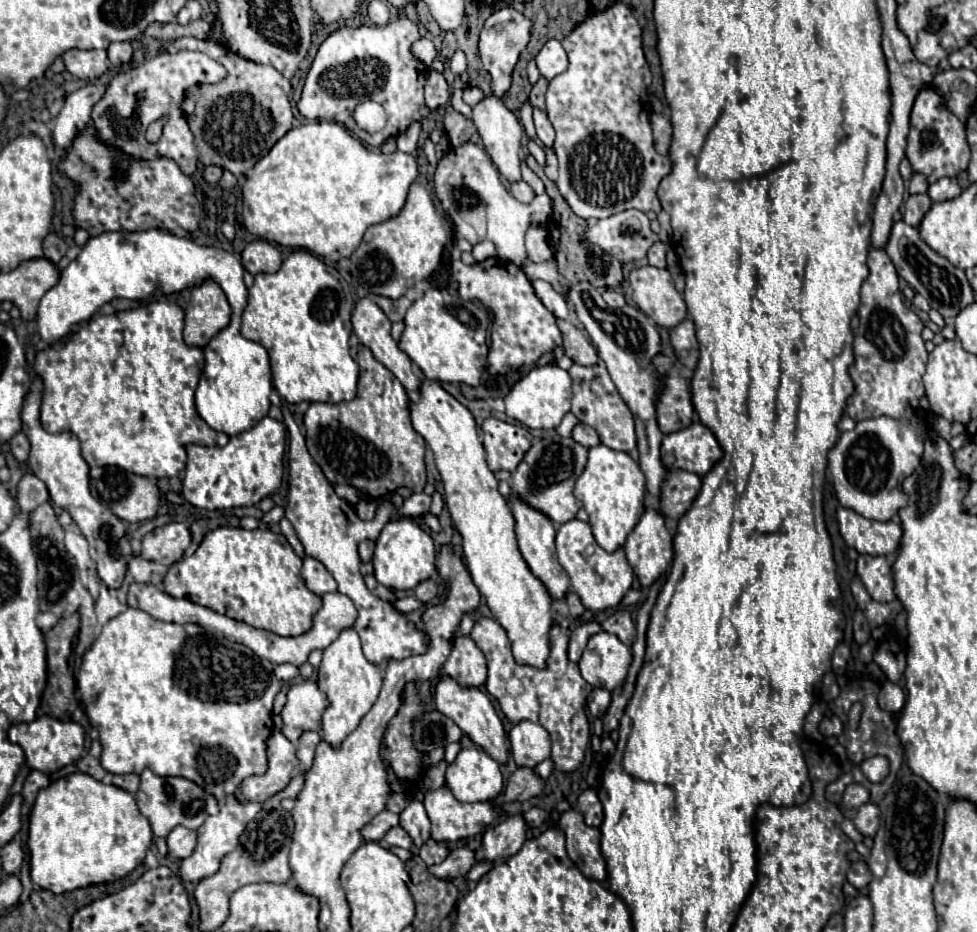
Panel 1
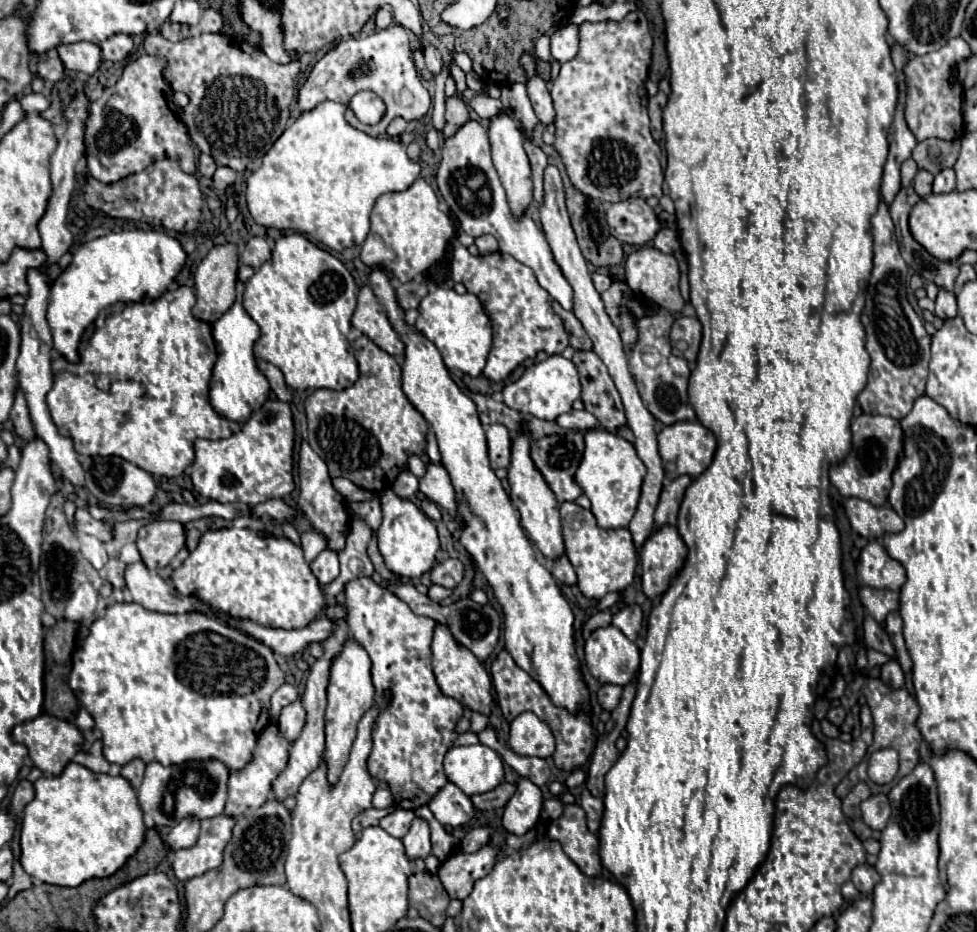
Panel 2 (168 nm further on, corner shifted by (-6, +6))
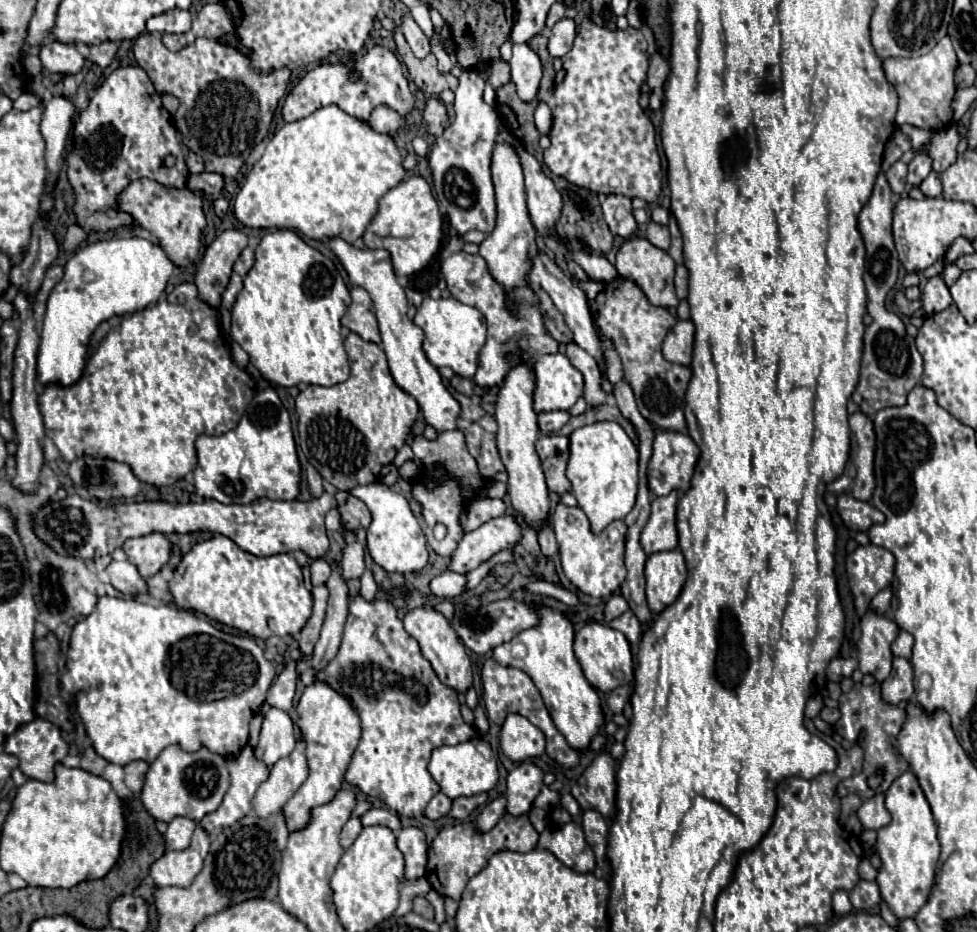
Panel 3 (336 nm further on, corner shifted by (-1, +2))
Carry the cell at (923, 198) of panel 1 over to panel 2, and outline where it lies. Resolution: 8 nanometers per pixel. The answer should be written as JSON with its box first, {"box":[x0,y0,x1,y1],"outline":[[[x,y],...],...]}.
{"box":[913,171,933,199],"outline":[[[919,171],[915,181],[913,181],[913,187],[915,187],[915,193],[923,199],[927,195],[931,195],[931,183],[933,183],[933,175],[929,171]]]}

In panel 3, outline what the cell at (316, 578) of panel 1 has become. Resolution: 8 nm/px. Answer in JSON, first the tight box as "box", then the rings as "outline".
{"box":[310,559,332,585],"outline":[[[314,559],[310,563],[310,573],[312,573],[312,585],[324,585],[328,581],[332,569],[324,559]]]}

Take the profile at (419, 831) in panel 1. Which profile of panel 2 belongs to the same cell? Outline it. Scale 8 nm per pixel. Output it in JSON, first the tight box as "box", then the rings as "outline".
{"box":[403,817,431,859],"outline":[[[415,817],[411,823],[409,833],[403,837],[405,853],[411,859],[425,859],[431,853],[431,841],[429,841],[429,823],[421,817]]]}

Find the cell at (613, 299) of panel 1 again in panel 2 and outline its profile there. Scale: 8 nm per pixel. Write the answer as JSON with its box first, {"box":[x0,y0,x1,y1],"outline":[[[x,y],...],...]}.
{"box":[591,271,613,293],"outline":[[[595,271],[591,277],[593,277],[593,285],[595,285],[595,289],[599,293],[603,293],[605,289],[609,289],[611,283],[613,283],[613,279],[607,273],[601,273],[601,271]]]}

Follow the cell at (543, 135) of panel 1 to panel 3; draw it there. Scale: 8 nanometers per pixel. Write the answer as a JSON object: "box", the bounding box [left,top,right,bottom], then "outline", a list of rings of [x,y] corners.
{"box":[510,43,542,101],"outline":[[[512,43],[512,59],[510,59],[510,69],[512,69],[512,81],[518,89],[518,97],[522,101],[532,101],[538,93],[538,85],[542,79],[542,63],[538,55],[528,47],[528,45],[516,45]]]}

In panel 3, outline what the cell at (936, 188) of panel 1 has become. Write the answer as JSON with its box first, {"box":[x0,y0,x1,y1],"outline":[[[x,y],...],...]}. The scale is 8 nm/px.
{"box":[918,171,942,197],"outline":[[[932,171],[932,173],[918,185],[918,189],[920,189],[926,197],[940,197],[940,195],[942,195],[942,185],[940,185],[938,173]]]}

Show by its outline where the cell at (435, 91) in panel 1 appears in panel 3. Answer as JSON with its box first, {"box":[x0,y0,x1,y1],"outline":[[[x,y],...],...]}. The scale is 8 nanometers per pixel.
{"box":[402,15,430,57],"outline":[[[402,15],[402,33],[404,33],[404,37],[406,37],[406,41],[412,47],[412,53],[416,57],[426,57],[430,53],[428,37],[416,25],[416,21],[412,19],[412,15]]]}

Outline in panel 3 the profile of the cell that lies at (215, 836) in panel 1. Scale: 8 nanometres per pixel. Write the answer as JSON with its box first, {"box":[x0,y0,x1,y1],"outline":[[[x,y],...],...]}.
{"box":[150,829,210,887],"outline":[[[196,829],[192,841],[182,851],[166,851],[160,859],[150,865],[150,877],[154,879],[156,887],[188,887],[196,873],[200,873],[204,857],[210,849],[210,837],[204,829]]]}

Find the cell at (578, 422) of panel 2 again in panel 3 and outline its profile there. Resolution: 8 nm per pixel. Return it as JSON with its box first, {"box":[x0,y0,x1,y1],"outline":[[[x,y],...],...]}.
{"box":[538,411,570,433],"outline":[[[568,411],[540,413],[540,415],[538,415],[538,427],[540,427],[540,431],[544,431],[544,433],[556,433],[568,419],[570,419]]]}

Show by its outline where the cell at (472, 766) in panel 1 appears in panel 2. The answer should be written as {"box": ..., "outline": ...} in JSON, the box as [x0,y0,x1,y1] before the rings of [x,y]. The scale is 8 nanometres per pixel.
{"box":[443,743,505,795],"outline":[[[483,743],[449,749],[443,767],[447,779],[465,795],[493,791],[505,777],[499,753]]]}

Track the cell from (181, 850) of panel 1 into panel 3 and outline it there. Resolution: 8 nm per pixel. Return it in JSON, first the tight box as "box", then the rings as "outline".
{"box":[164,817,196,849],"outline":[[[174,817],[168,823],[168,829],[164,833],[164,841],[170,849],[186,849],[190,845],[190,837],[196,829],[196,821],[188,819],[188,817]]]}

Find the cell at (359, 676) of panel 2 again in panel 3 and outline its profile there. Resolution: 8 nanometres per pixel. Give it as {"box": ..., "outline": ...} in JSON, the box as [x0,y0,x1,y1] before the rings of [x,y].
{"box":[280,681,360,833],"outline":[[[322,681],[312,683],[304,689],[296,713],[296,725],[300,729],[300,737],[306,743],[306,759],[310,773],[308,779],[300,785],[300,789],[280,809],[290,833],[304,829],[310,821],[310,811],[318,805],[330,803],[342,789],[344,773],[360,739],[360,719],[356,717],[356,709],[352,709],[348,697],[340,697],[340,693],[328,689],[328,685],[324,685]]]}

